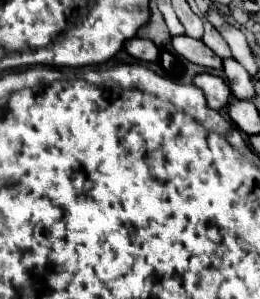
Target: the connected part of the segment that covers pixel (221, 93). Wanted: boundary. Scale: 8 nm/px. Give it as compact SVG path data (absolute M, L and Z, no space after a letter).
M197 74L193 78L193 84L203 90L209 108L221 110L221 108L225 108L229 104L231 90L229 90L229 86L225 84L223 78L213 76L213 74Z

